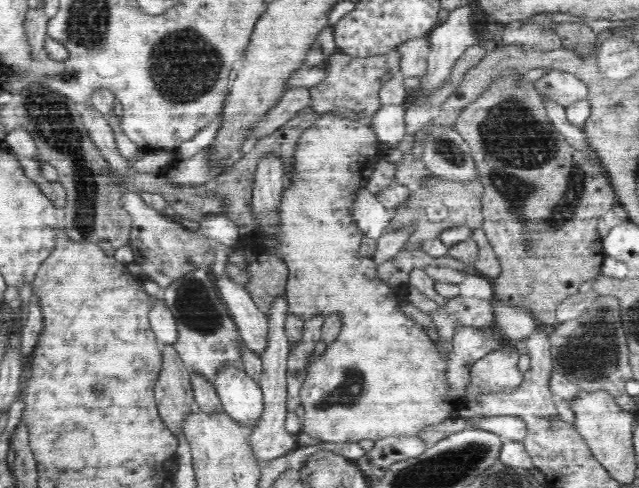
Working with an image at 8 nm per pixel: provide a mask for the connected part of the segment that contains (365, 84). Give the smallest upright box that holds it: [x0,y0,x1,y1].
[308,49,400,117]

